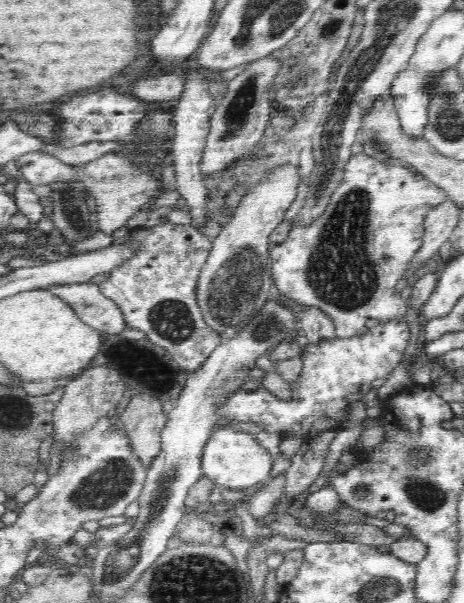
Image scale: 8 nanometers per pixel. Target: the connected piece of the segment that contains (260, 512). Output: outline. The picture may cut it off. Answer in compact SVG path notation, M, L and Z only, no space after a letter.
M285 473L276 477L268 477L263 481L263 486L250 498L247 503L250 511L258 525L265 525L271 516L271 510L278 503L278 499L284 496L287 478Z

